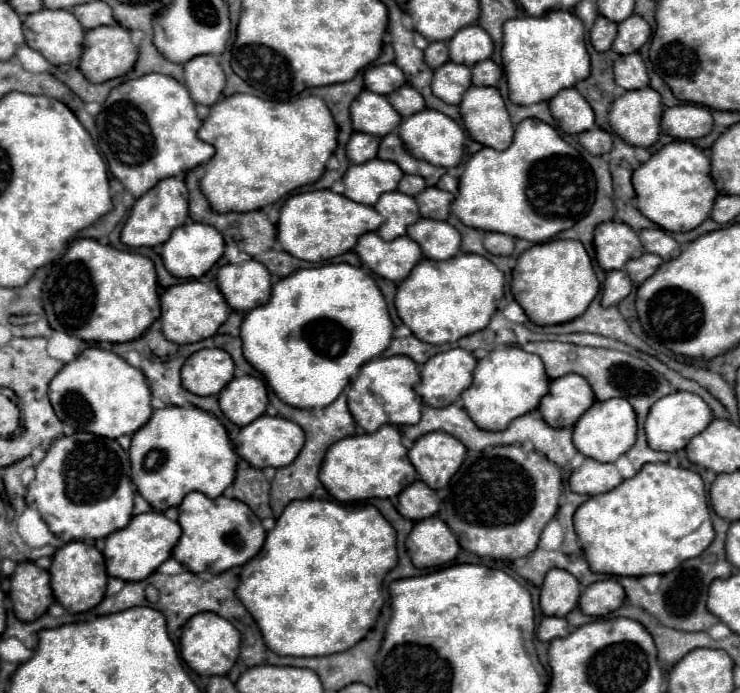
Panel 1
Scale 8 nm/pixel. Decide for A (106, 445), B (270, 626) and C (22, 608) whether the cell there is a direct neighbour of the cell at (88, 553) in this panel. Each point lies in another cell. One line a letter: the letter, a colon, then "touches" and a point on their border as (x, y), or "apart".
A: touches (80, 540)
B: apart
C: touches (50, 585)

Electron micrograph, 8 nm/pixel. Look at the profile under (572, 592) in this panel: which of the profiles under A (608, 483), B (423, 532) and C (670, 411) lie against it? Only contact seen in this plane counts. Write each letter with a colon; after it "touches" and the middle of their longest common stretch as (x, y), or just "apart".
A: apart
B: apart
C: apart

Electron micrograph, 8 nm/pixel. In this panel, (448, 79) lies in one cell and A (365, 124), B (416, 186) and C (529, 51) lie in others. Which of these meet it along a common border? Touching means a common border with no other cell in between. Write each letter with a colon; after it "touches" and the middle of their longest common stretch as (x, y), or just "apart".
A: apart
B: apart
C: apart

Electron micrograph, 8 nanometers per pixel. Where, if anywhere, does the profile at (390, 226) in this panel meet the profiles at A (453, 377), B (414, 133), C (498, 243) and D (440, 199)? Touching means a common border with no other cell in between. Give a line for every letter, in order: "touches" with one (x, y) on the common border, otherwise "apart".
A: apart
B: apart
C: apart
D: touches (417, 206)

